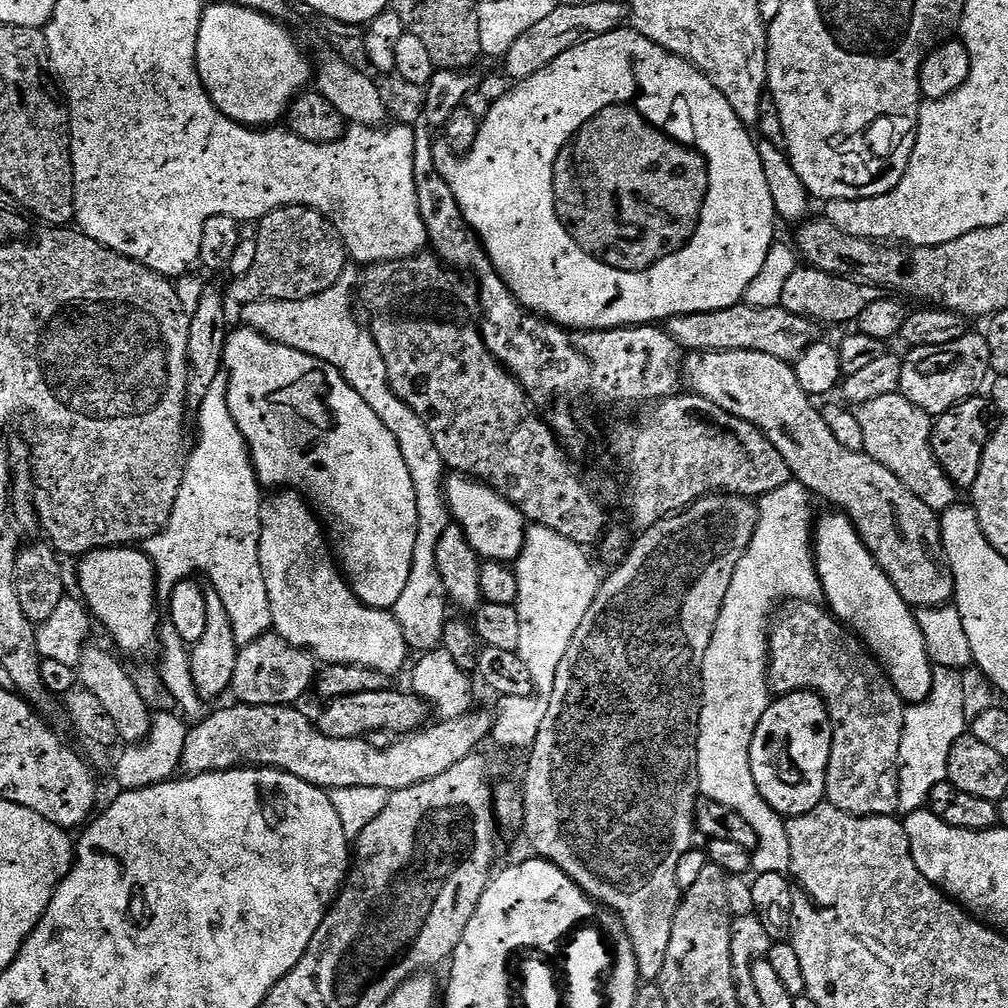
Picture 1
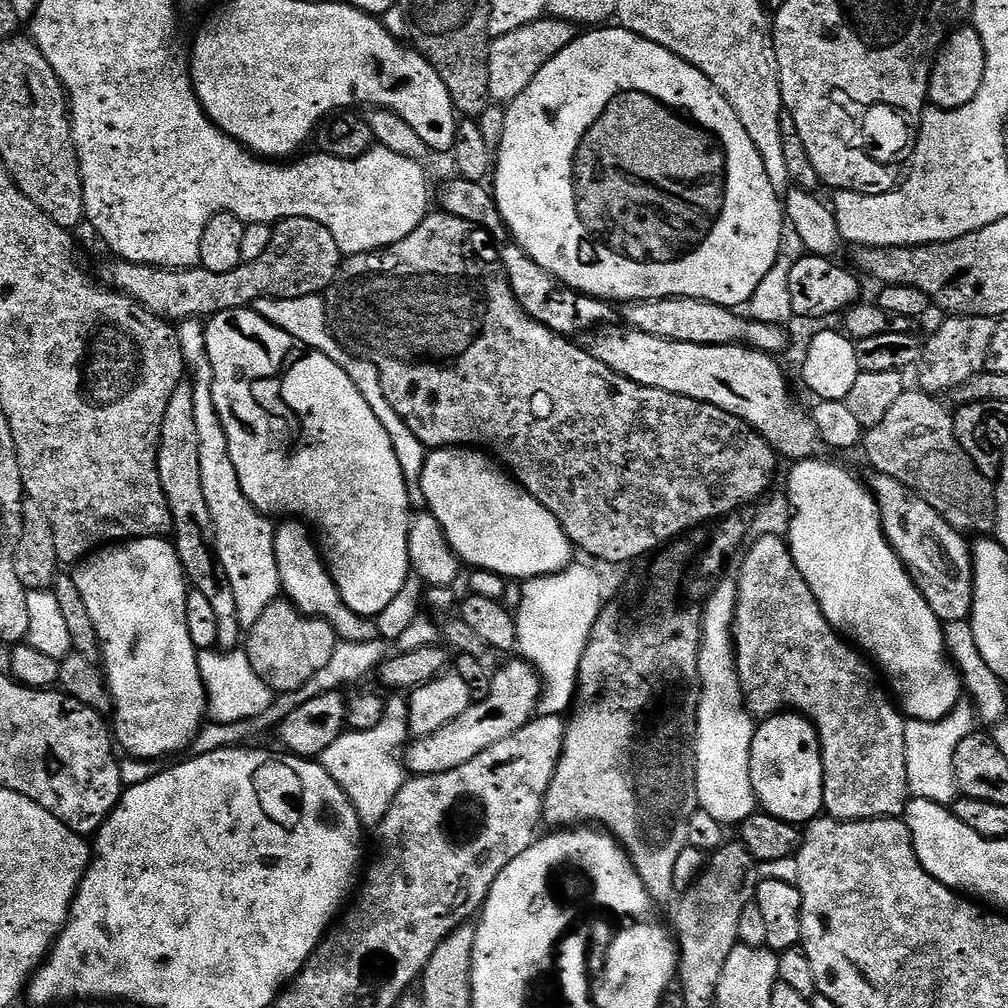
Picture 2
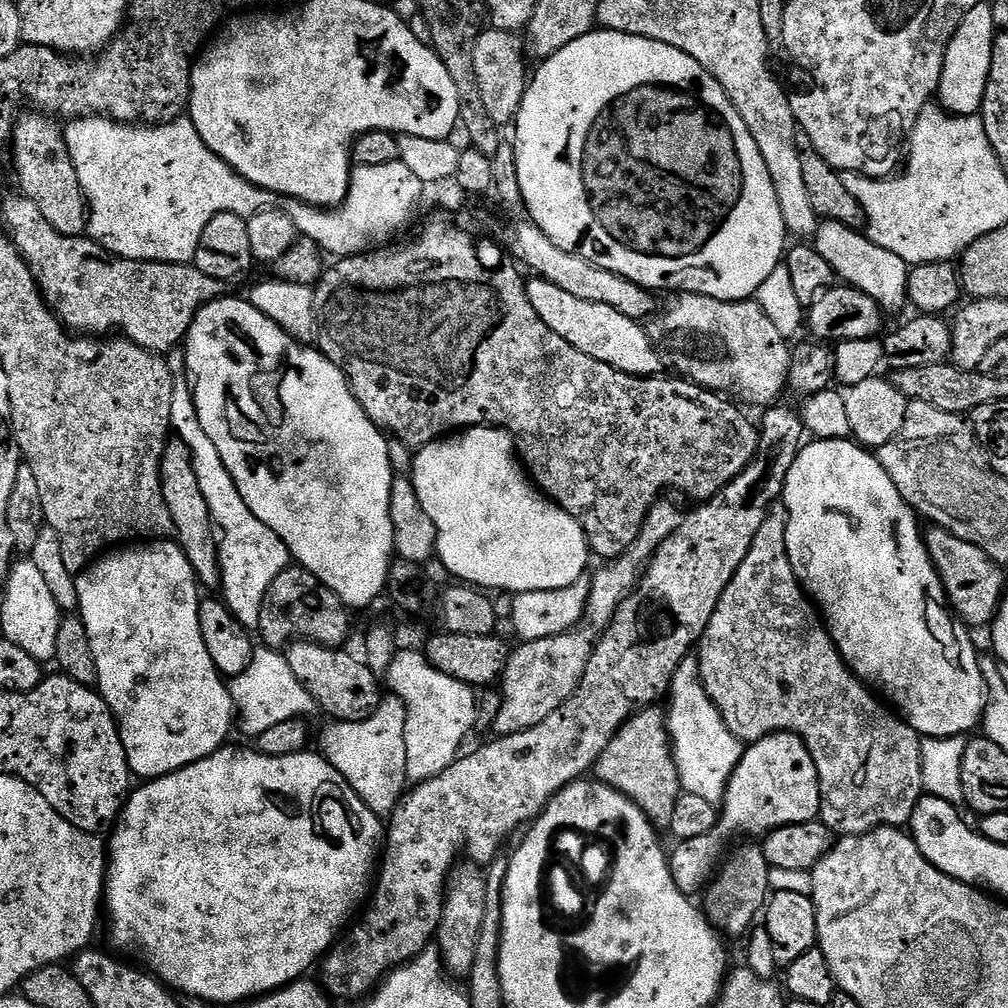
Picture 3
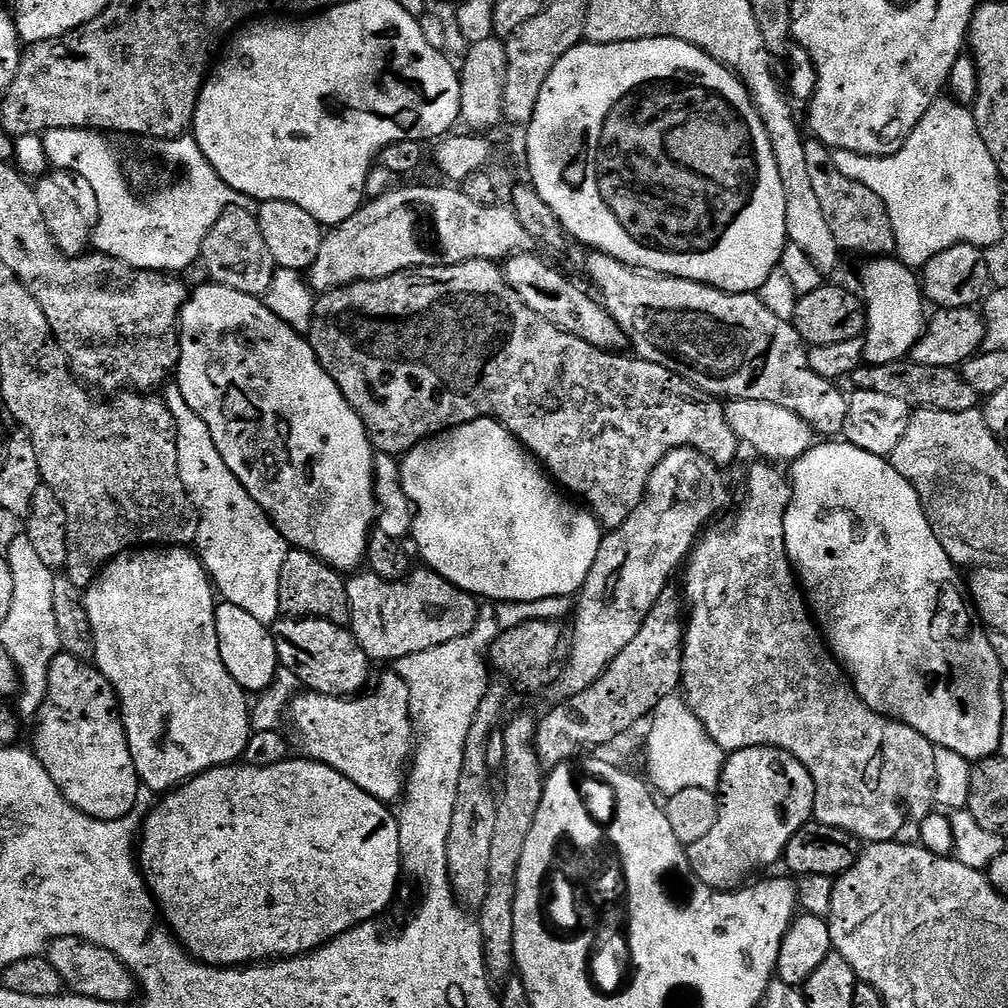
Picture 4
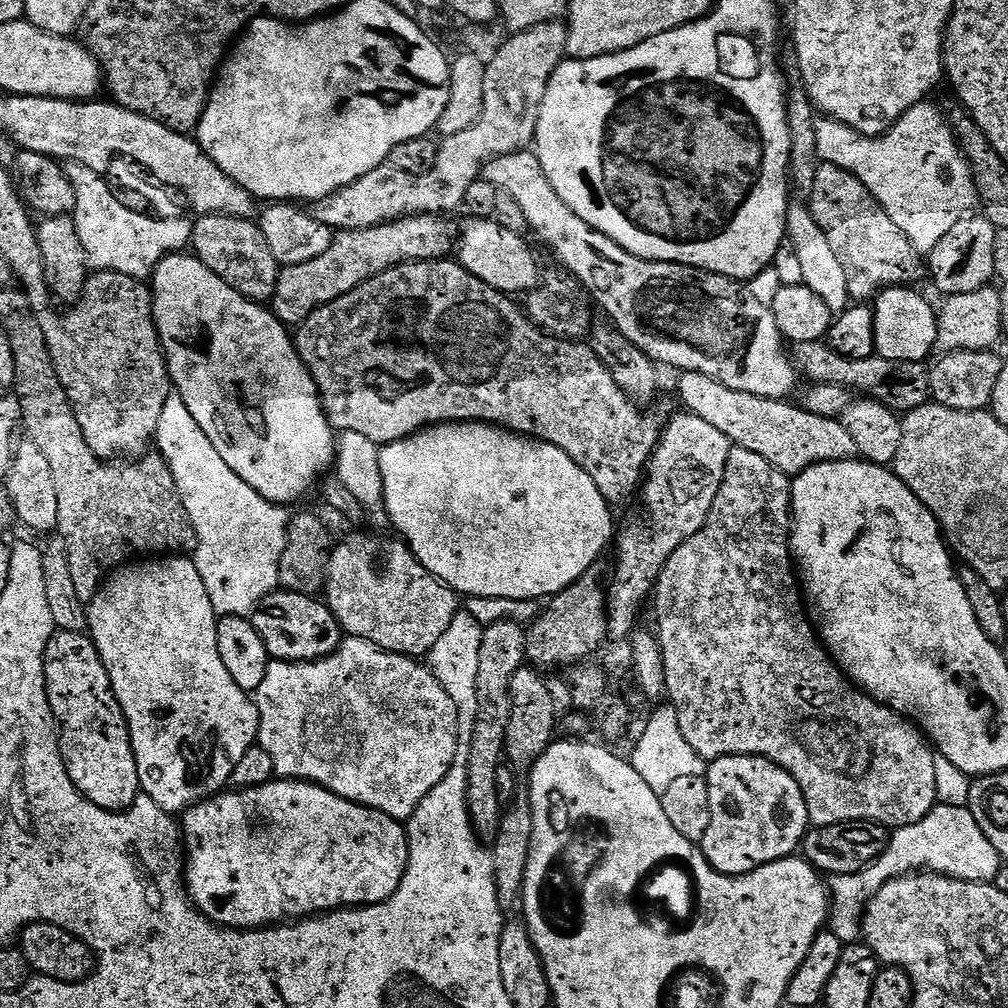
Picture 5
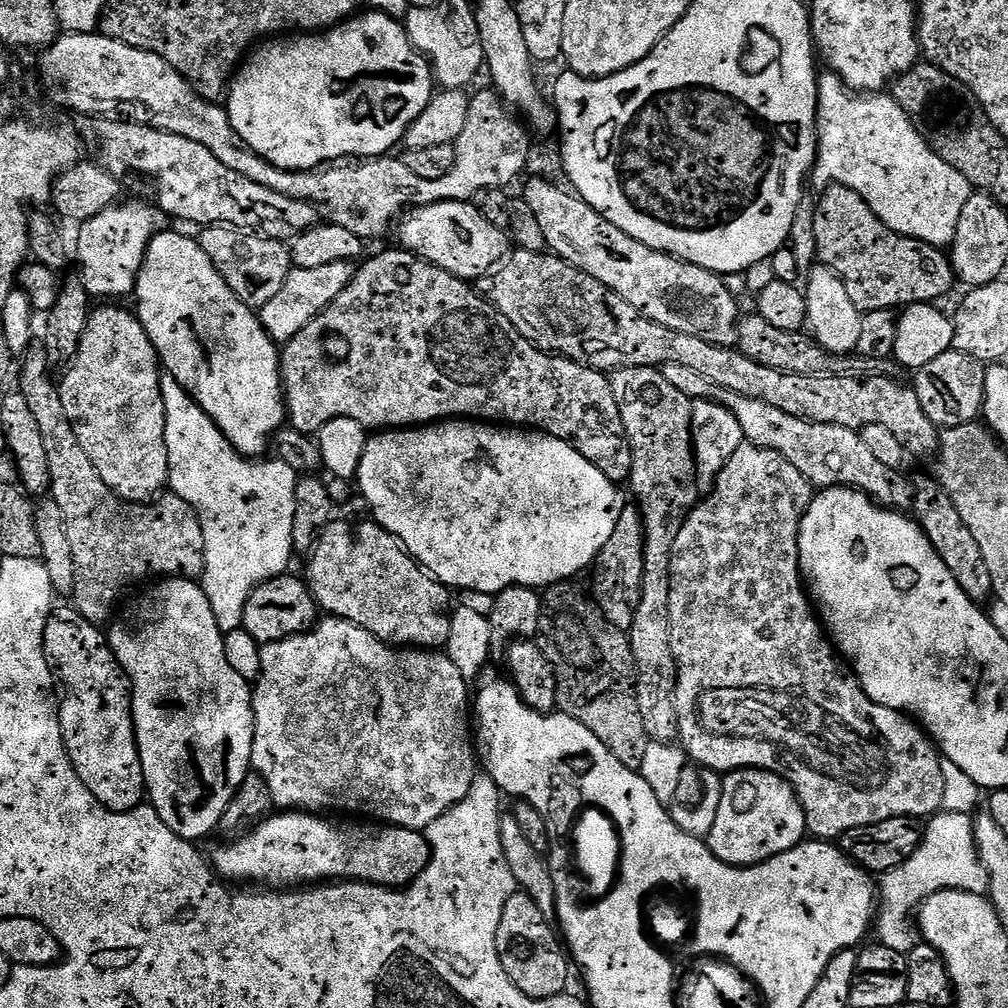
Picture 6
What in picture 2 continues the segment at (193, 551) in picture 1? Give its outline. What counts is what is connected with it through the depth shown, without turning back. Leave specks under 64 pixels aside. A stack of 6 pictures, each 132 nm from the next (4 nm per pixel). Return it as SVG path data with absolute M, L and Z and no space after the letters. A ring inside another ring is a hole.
M203 370L191 381L194 390L194 418L198 421L198 438L202 454L202 490L210 506L210 514L216 531L216 557L224 569L230 586L234 586L234 599L238 602L238 622L247 630L262 618L266 606L281 595L278 560L274 558L274 524L251 504L242 494L242 482L238 482L238 470L230 462L230 450L226 442L224 426L214 406L212 373Z

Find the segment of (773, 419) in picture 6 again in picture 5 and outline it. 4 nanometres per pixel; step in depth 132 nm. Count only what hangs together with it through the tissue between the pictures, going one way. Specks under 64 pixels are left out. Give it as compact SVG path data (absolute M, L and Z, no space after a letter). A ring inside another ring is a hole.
M680 372L678 378L680 381L676 388L684 403L681 405L687 411L722 430L735 447L762 454L766 462L782 470L789 478L795 478L799 472L805 472L815 464L827 460L850 460L857 455L854 438L850 438L846 426L839 419L810 414L792 402L767 400L754 394L742 394L742 390L730 390L730 386L722 386L722 382L706 378L706 374Z

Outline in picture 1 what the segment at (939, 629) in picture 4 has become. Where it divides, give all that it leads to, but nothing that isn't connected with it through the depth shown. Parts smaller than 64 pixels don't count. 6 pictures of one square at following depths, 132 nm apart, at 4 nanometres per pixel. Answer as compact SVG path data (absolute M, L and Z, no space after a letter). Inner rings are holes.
M839 510L829 513L814 524L816 572L820 575L823 597L828 598L827 607L880 661L880 667L905 705L920 703L931 692L934 665L928 656L922 626L916 621L916 612L894 590L894 582L890 582L874 554L870 554L852 519Z

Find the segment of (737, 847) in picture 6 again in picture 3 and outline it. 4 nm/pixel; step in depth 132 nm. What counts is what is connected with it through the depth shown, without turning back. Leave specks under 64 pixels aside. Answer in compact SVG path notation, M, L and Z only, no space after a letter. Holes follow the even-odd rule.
M771 732L760 740L751 741L743 749L738 766L724 792L722 811L715 829L702 834L702 838L679 841L673 852L671 849L672 877L678 890L690 898L695 897L695 892L700 894L705 891L718 868L716 847L720 844L720 836L736 836L741 832L748 836L744 838L764 838L776 828L810 822L817 819L819 814L818 770L802 738L792 732Z

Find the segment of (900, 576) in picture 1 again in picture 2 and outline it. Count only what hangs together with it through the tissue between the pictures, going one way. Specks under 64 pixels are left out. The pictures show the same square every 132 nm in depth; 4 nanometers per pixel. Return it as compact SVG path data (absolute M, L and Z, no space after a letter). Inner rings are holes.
M635 330L624 332L604 332L601 336L594 337L592 344L590 343L592 356L598 358L598 362L602 362L610 370L617 372L619 376L630 378L642 386L666 390L670 394L694 398L698 402L707 402L742 418L766 443L771 444L783 459L785 456L788 462L811 460L821 455L824 443L818 434L818 426L807 411L804 413L791 400L792 392L788 389L788 380L780 369L781 361L777 357L768 356L765 352L742 344L706 346L654 338L650 334ZM873 471L871 475L872 477L867 477L866 483L880 511L880 525L884 527L890 546L896 551L898 558L912 576L912 581L918 586L922 598L926 598L930 610L934 610L934 614L944 624L968 620L972 614L972 549L969 541L964 541L967 540L965 533L950 526L950 522L946 522L946 518L938 514L934 506L930 506L918 493L910 490L902 482L898 482L898 478L890 478L878 471Z

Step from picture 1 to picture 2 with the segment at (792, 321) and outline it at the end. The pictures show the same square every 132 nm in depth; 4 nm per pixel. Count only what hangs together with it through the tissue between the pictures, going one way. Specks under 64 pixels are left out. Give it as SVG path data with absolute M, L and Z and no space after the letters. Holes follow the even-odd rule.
M662 298L661 300L634 300L623 305L624 320L629 329L645 332L654 338L666 338L674 342L690 342L718 346L719 344L742 344L765 352L768 356L783 357L788 348L788 328L753 320L739 311L724 308L714 302L694 298Z

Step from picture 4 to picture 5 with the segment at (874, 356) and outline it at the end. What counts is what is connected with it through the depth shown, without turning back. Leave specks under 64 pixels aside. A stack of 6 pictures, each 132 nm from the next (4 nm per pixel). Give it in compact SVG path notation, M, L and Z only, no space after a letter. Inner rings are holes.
M888 288L874 300L874 336L876 355L891 360L927 361L936 348L938 312L924 296L907 288Z

